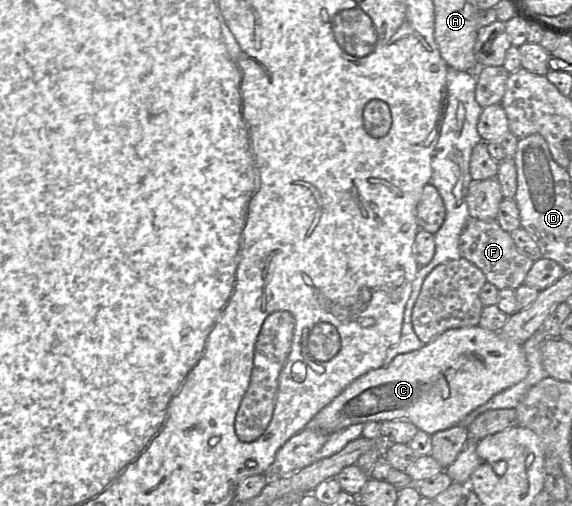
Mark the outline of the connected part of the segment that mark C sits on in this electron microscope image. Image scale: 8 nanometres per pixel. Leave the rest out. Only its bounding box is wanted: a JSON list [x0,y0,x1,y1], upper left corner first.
[305,325,528,436]

